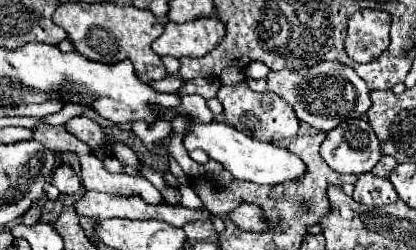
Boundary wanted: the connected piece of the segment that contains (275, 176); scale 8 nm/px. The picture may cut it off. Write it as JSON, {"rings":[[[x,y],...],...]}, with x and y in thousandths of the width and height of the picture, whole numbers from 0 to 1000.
{"rings":[[[430,444],[425,460],[450,468],[450,492],[445,492],[450,532],[440,556],[450,604],[488,596],[507,636],[526,644],[575,724],[603,724],[603,732],[623,732],[623,740],[666,740],[666,732],[685,732],[695,716],[714,716],[733,692],[728,644],[714,636],[704,612],[685,604],[680,588],[661,588],[651,572],[618,564],[608,548],[589,548],[579,524],[570,524],[565,508],[555,508],[536,484],[469,492],[454,452]]]}

